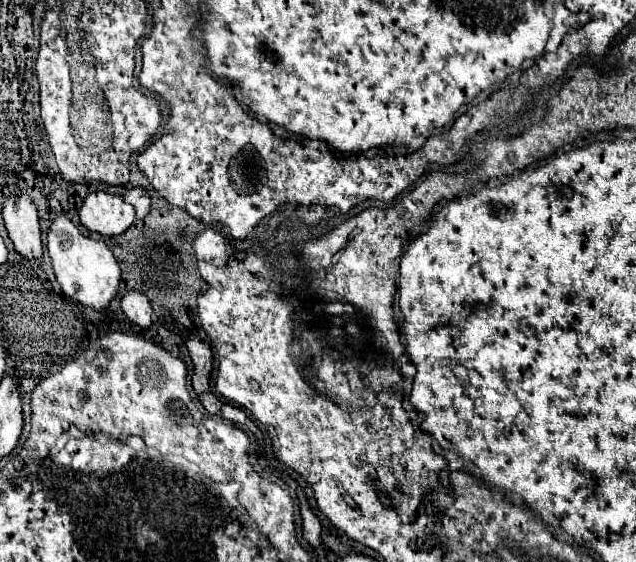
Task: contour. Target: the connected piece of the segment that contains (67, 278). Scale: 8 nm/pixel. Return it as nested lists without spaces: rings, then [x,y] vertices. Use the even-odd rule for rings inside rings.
[[[60,216],[52,222],[48,232],[48,254],[52,258],[56,280],[68,298],[74,298],[98,312],[106,310],[116,298],[122,282],[122,270],[104,240],[88,238],[84,230],[76,228],[76,224],[72,224],[66,216]]]

